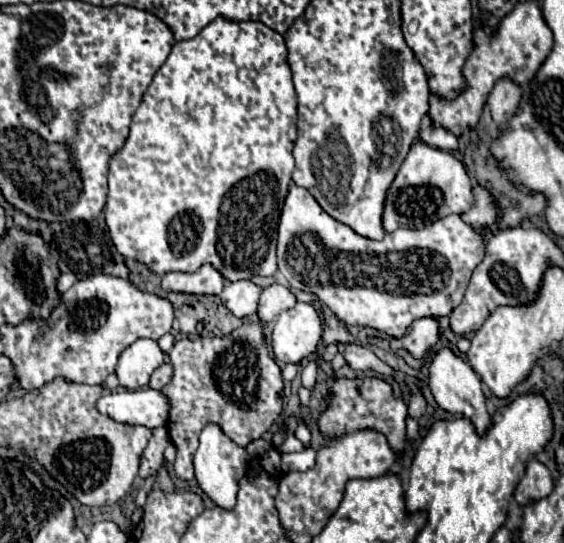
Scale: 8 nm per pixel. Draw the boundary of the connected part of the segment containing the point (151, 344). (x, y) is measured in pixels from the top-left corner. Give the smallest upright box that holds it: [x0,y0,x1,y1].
[117,338,163,390]

